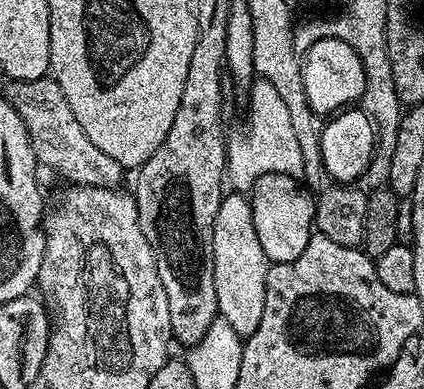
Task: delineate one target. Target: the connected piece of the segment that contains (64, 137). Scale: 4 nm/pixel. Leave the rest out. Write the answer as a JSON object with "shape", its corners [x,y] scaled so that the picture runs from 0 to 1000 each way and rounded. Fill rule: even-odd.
{"shape":[[[170,280],[123,285],[127,290],[127,321],[99,321],[99,347],[85,342],[85,352],[71,357],[71,380],[90,406],[101,432],[120,429],[137,450],[149,450],[158,473],[177,481],[264,481],[276,483],[292,450],[292,432],[283,414],[255,404],[217,362],[208,362],[208,342],[189,332],[189,311],[170,290]],[[146,296],[146,301],[142,301]]]}

